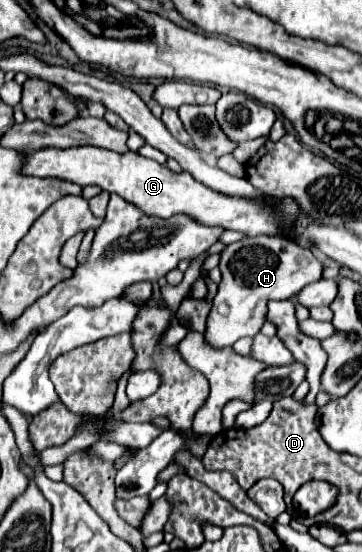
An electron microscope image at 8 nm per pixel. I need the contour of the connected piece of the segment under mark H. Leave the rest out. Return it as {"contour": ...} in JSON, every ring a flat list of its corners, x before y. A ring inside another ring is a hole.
{"contour":[[254,236,228,244,220,252,222,280,218,284,212,310,206,320,204,340,214,350,234,346,244,336,256,336,266,316,268,300,288,300,296,296,306,284,320,280,322,262,310,248,302,248,278,236]]}

